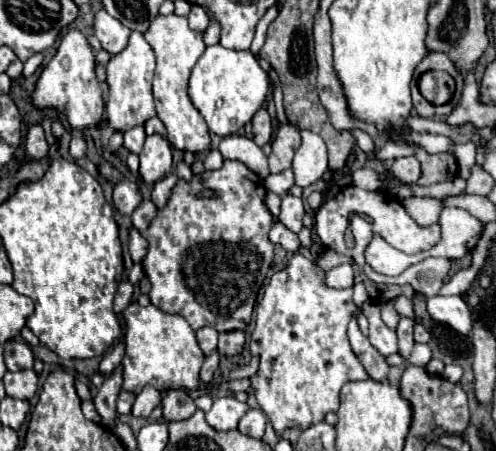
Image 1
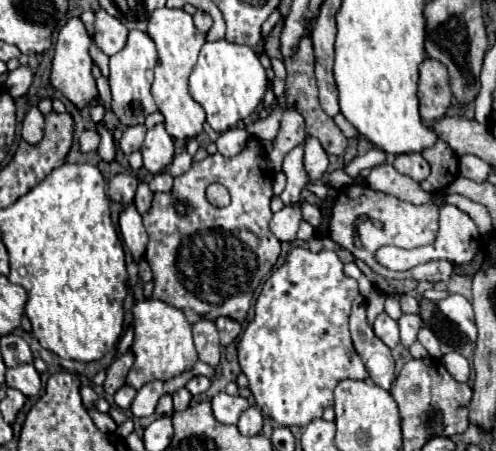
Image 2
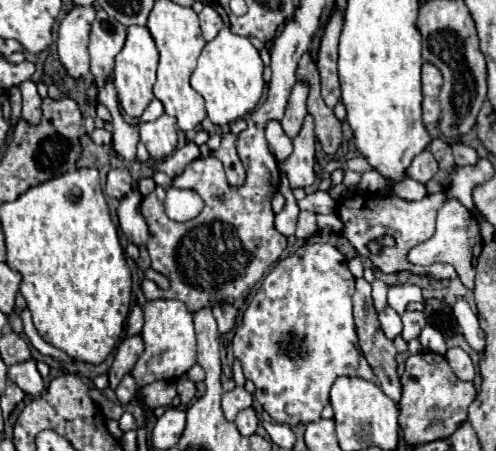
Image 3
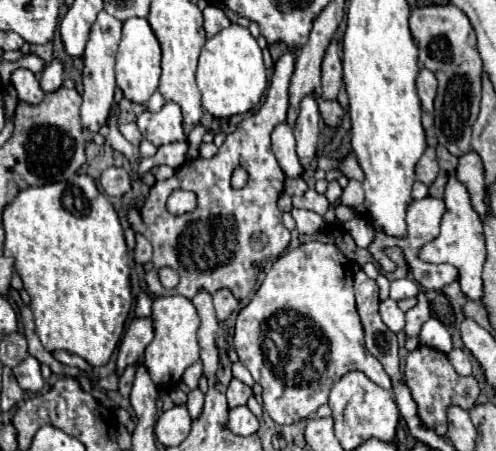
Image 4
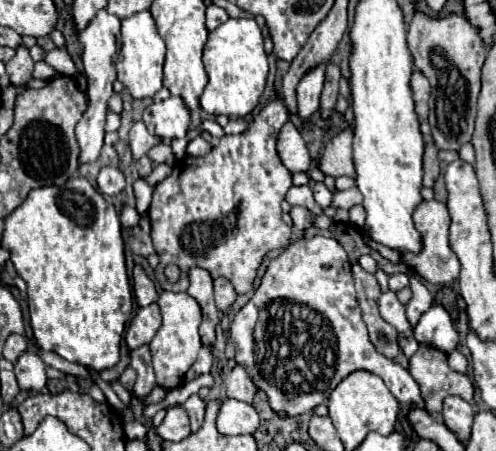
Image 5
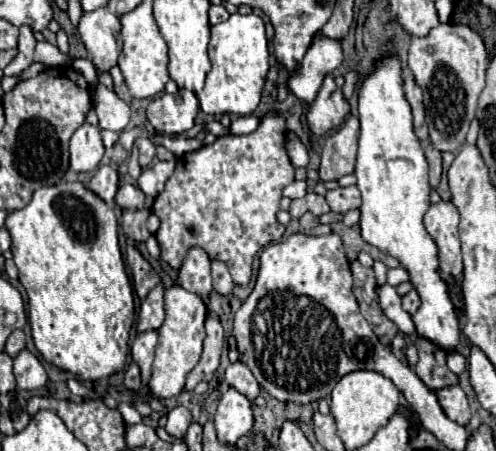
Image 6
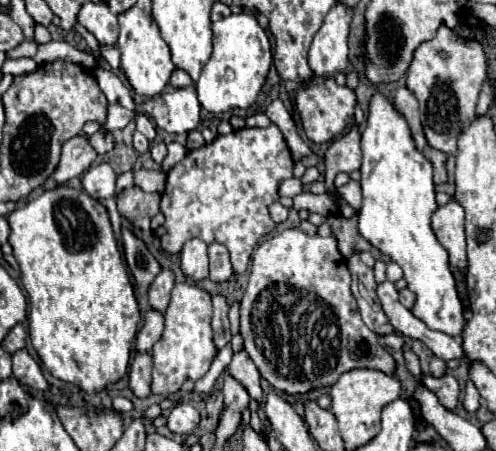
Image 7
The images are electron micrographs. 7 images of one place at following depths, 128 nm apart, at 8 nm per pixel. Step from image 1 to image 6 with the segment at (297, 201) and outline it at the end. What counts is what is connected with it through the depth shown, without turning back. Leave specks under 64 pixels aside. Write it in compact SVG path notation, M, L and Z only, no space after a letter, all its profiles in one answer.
M318 34L304 56L300 70L288 82L292 94L306 104L314 102L324 76L336 70L340 64L342 64L340 40L328 40Z

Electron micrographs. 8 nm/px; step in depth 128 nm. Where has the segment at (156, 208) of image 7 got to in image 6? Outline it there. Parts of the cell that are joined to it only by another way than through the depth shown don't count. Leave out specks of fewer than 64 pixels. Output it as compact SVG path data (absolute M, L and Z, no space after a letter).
M124 210L122 212L122 230L128 238L136 240L136 242L146 242L150 238L150 232L146 228L146 218L148 218L148 210L138 210L138 212L130 212Z

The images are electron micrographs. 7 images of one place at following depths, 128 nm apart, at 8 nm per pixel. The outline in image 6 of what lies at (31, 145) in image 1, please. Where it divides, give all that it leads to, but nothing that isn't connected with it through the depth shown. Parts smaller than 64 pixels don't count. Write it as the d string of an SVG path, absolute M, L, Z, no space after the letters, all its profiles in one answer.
M20 26L20 38L18 38L18 54L16 58L4 68L4 76L20 76L32 62L34 62L34 34L28 26Z

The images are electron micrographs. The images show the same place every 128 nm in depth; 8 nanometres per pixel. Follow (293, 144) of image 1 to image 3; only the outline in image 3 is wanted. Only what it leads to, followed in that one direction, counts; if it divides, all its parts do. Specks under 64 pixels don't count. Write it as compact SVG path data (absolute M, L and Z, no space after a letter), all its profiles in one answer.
M296 82L296 86L292 88L288 106L286 106L286 114L280 122L288 138L296 138L302 124L304 124L304 116L308 114L306 112L306 98L308 98L308 86L304 82Z

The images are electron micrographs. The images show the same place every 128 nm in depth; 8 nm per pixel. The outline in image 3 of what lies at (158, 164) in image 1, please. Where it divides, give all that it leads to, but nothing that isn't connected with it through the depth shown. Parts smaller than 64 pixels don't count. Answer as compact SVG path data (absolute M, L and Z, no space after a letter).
M162 114L154 122L140 122L140 140L144 142L154 162L160 162L174 152L176 138L178 138L176 120L172 120L172 116L168 114Z

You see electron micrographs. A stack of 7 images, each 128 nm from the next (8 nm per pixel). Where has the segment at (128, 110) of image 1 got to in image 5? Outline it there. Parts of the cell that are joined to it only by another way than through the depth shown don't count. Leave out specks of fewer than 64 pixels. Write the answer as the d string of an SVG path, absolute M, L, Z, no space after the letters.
M138 12L130 18L122 20L122 46L116 60L118 80L128 88L132 98L152 98L162 88L162 66L164 66L166 46L160 34L156 32L156 24L150 12Z

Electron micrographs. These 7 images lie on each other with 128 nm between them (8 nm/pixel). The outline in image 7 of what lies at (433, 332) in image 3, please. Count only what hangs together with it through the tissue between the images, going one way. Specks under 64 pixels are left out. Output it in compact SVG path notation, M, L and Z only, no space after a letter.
M376 92L370 98L366 128L362 132L362 208L358 210L358 230L360 234L382 254L390 256L392 262L396 262L404 270L404 280L408 282L408 288L416 294L416 304L412 308L412 314L420 318L428 328L444 332L448 336L460 336L464 330L464 314L462 304L458 300L454 276L448 266L448 252L444 252L442 244L436 240L430 218L432 212L438 208L434 196L434 184L432 184L432 164L430 160L416 150L416 144L410 134L410 126L406 118L396 110L392 100L380 92Z

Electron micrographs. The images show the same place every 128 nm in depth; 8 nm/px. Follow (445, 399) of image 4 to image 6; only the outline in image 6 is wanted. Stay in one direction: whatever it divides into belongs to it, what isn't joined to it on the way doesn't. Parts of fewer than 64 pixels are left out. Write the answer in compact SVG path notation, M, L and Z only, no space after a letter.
M416 338L416 348L418 348L418 364L414 366L416 376L428 386L428 390L436 392L448 386L458 384L458 376L448 370L446 366L446 352L432 344L426 338Z

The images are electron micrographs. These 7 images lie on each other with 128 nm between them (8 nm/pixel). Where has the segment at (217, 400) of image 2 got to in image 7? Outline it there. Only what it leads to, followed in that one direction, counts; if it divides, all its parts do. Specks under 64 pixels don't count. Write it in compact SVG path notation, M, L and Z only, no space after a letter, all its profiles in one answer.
M242 350L238 354L234 354L228 372L246 388L246 392L250 394L250 398L256 398L258 402L262 402L262 388L260 388L260 372L258 368L252 364L250 356Z

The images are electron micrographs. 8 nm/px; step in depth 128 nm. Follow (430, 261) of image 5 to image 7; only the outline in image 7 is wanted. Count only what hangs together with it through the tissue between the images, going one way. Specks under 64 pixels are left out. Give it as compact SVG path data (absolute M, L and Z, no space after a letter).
M450 200L446 206L440 206L432 216L432 230L438 242L446 248L450 256L450 266L466 268L466 236L464 236L464 208Z

